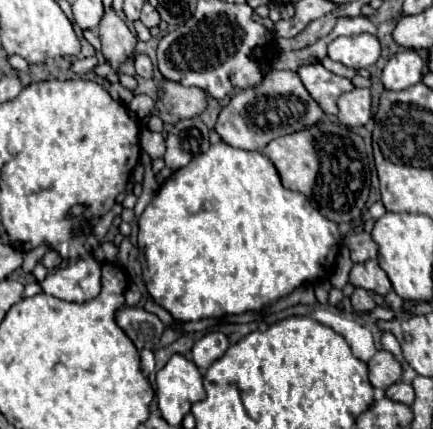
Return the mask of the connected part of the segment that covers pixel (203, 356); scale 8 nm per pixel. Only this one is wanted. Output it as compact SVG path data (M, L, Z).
M210 332L194 344L192 360L198 368L206 370L210 364L214 364L228 350L228 346L230 346L230 342L222 332Z

